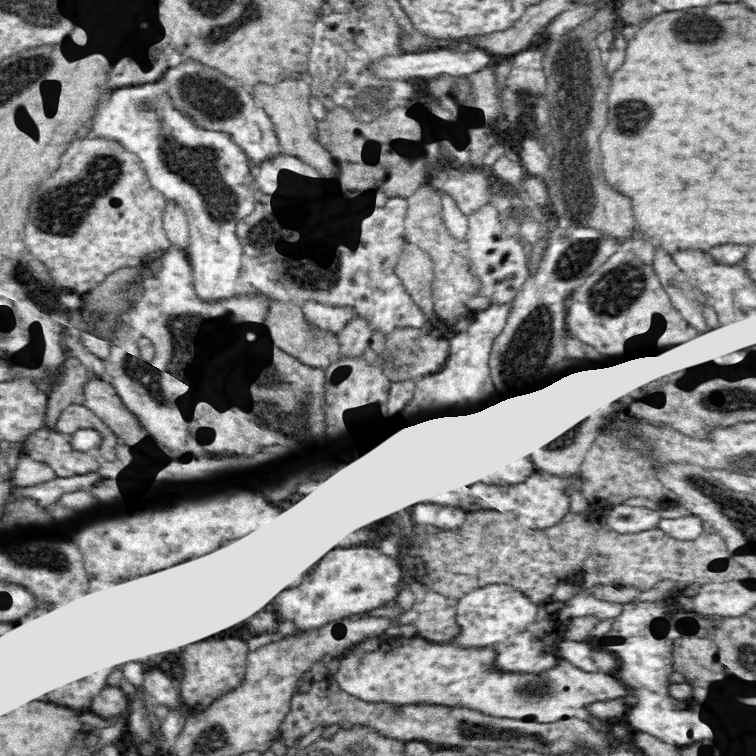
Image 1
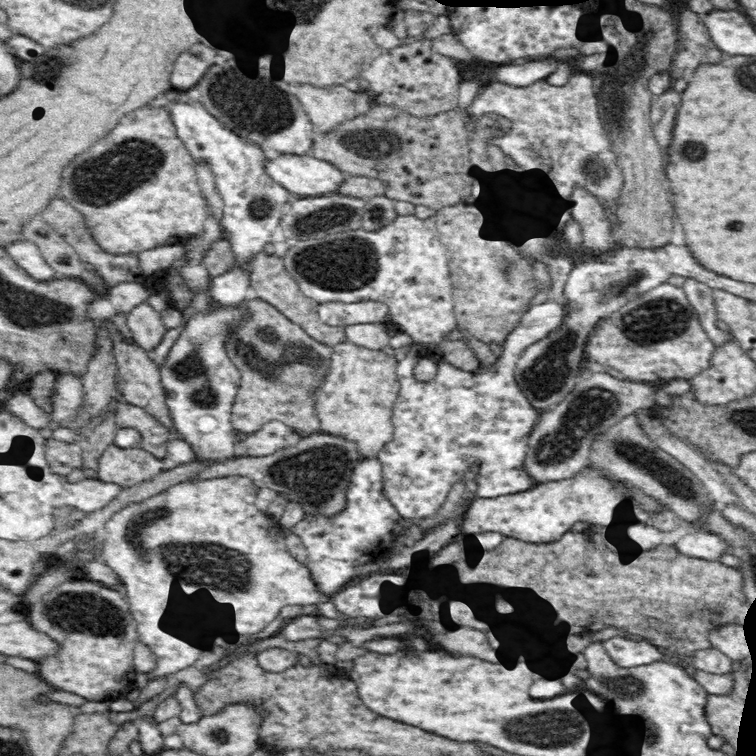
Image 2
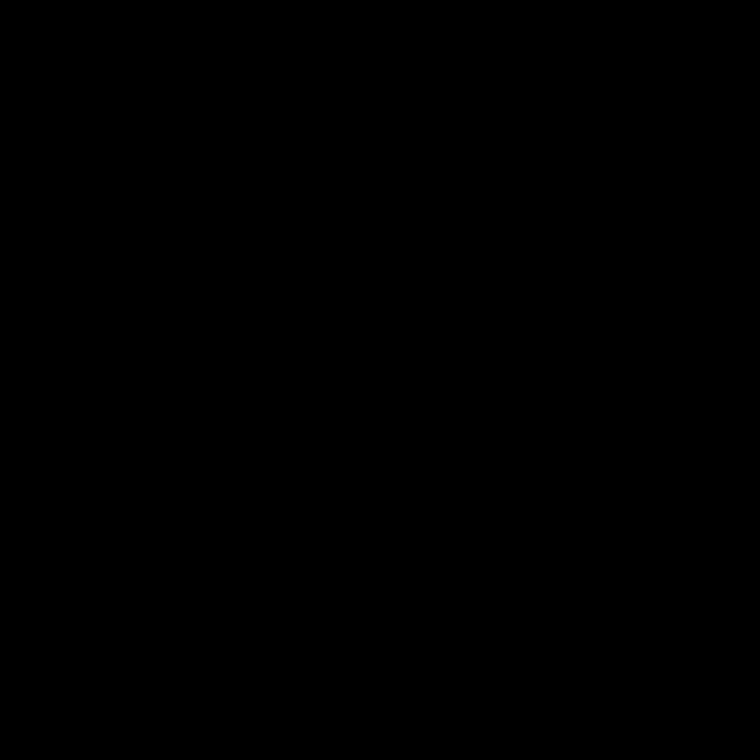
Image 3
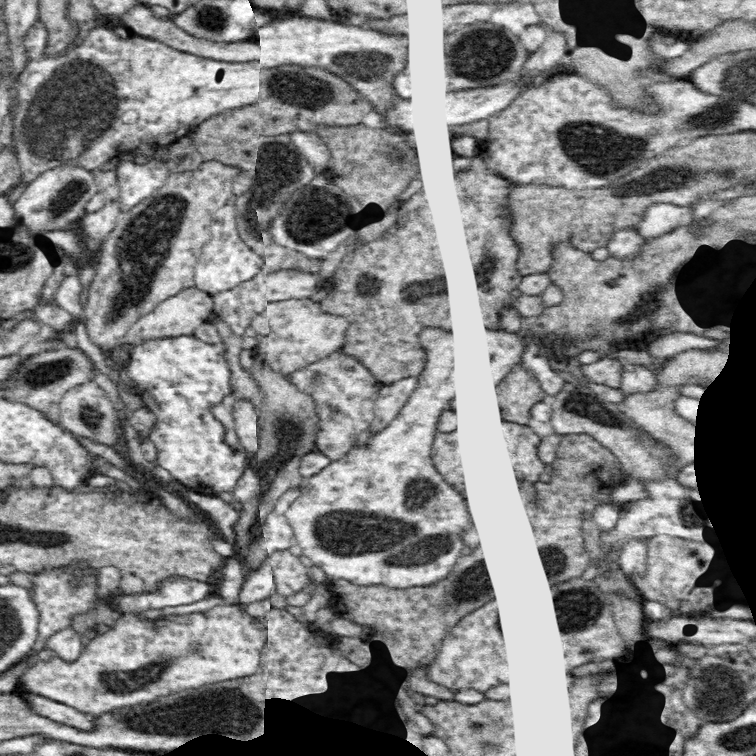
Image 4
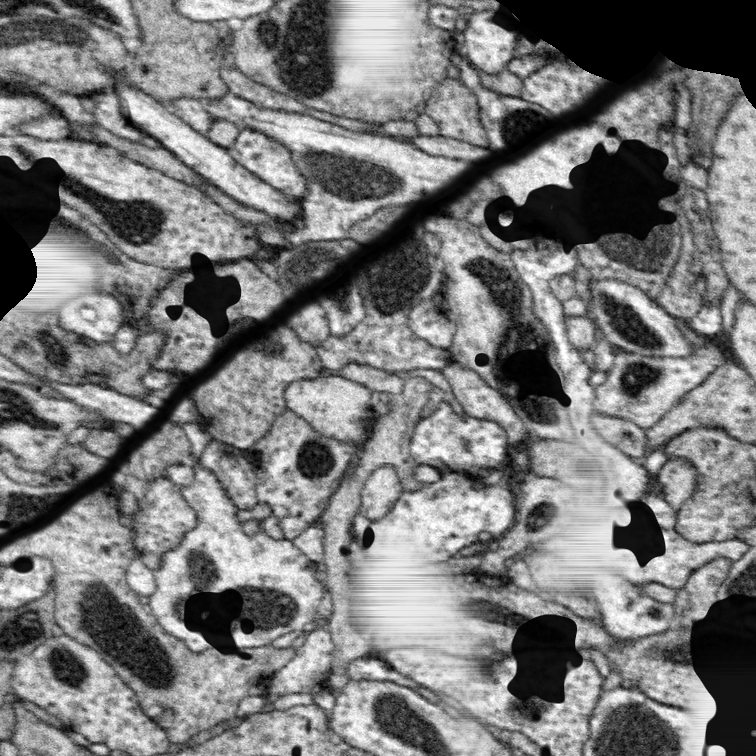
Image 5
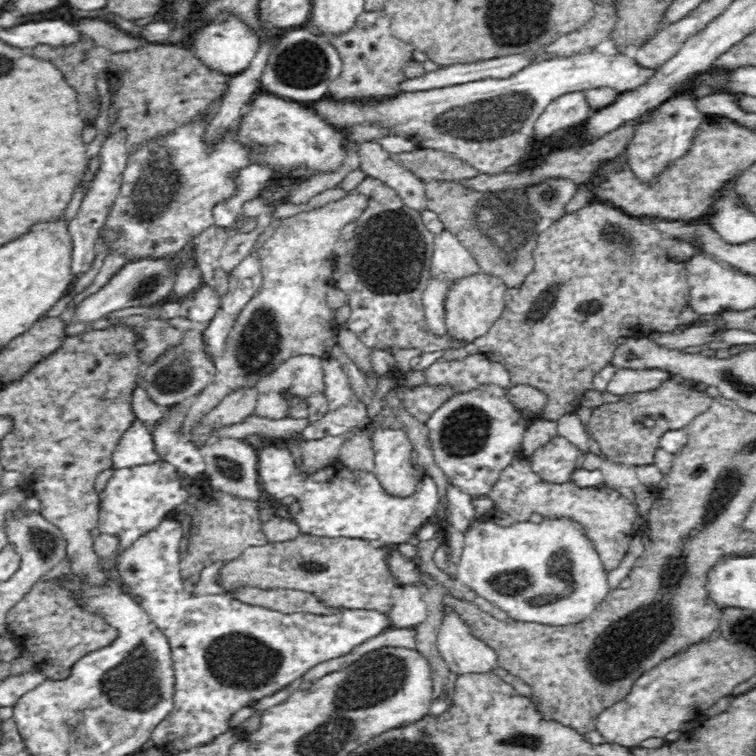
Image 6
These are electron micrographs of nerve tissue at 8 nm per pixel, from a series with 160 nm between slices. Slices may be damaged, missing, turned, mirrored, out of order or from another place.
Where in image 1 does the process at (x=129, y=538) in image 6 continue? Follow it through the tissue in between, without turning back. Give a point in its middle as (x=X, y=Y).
(x=538, y=503)

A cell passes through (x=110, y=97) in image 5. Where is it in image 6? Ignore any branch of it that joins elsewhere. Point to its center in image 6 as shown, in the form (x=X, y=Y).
(x=661, y=137)

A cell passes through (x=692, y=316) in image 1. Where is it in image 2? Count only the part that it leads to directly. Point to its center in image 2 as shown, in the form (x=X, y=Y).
(x=699, y=298)

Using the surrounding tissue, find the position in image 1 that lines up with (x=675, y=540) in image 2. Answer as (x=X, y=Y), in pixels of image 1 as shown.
(x=672, y=518)

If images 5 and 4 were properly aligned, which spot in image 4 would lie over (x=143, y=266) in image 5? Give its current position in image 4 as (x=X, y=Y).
(x=593, y=189)

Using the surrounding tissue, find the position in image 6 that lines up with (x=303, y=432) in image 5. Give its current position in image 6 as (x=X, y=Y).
(x=475, y=409)

